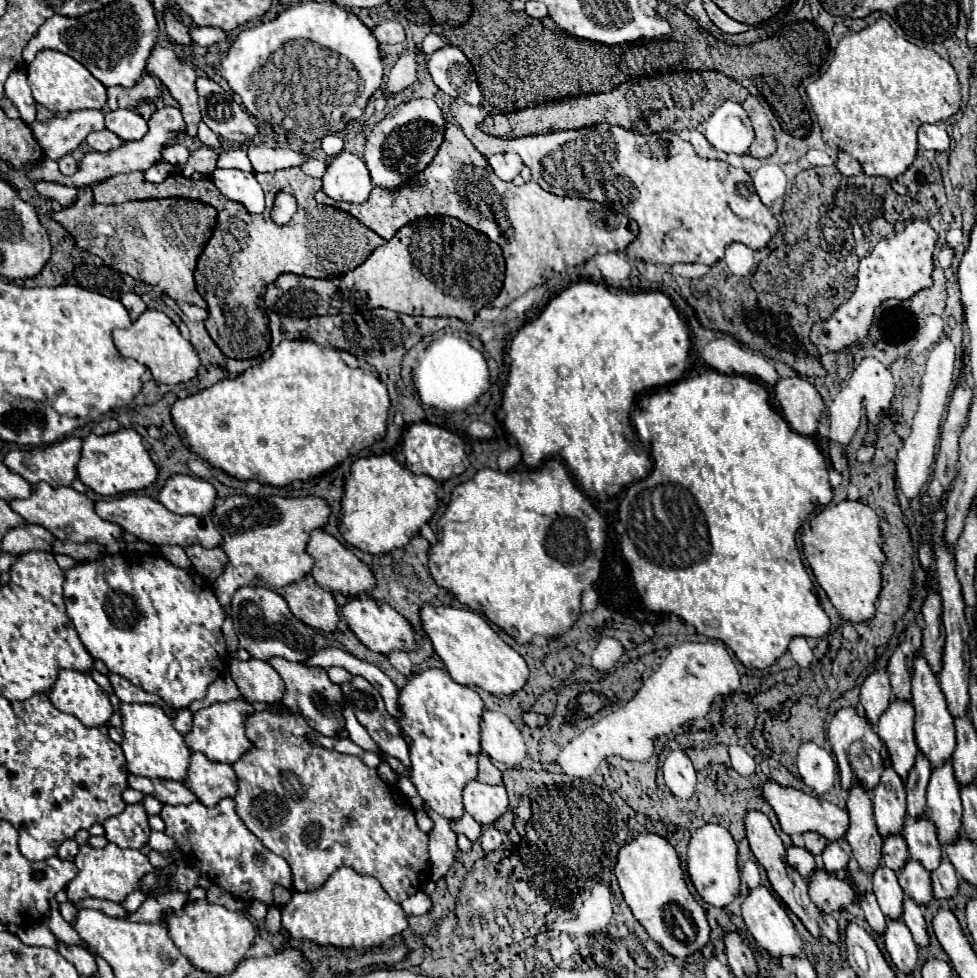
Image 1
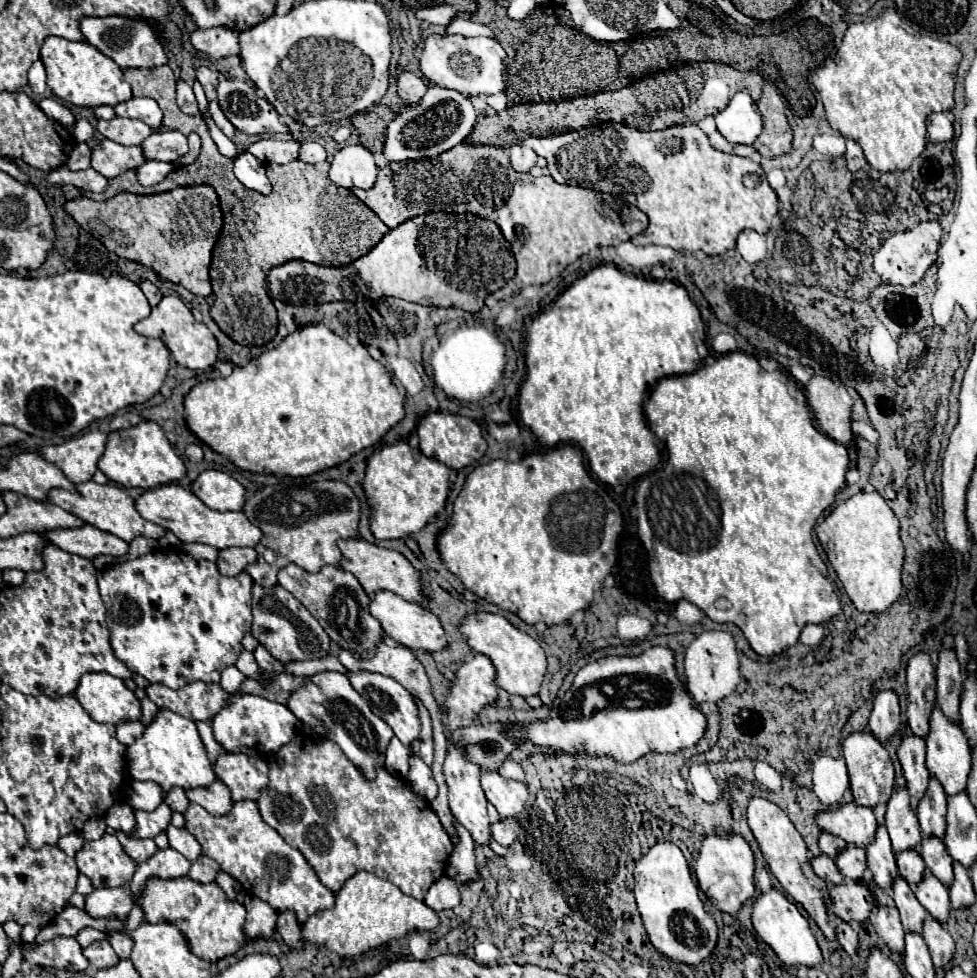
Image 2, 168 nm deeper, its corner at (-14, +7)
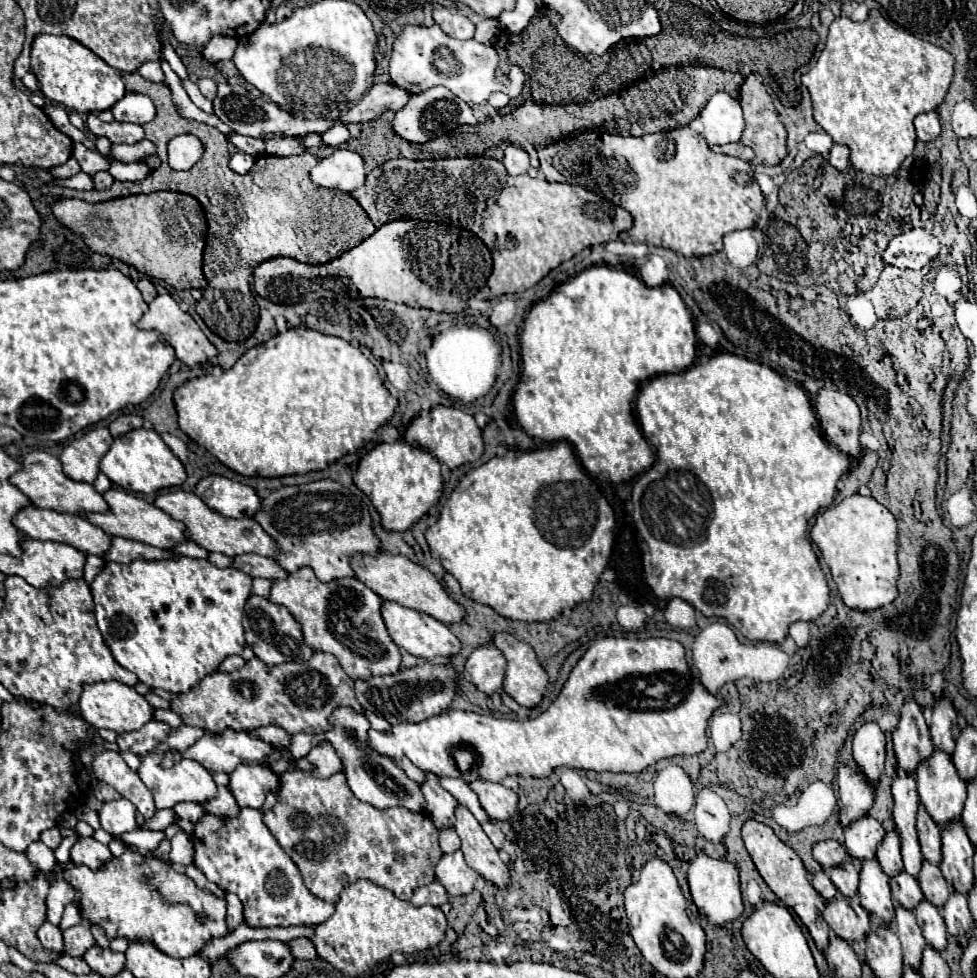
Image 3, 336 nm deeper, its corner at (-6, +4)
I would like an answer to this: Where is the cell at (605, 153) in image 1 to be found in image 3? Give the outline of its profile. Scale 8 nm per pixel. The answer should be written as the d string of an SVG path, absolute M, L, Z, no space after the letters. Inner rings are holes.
M690 127L642 137L584 131L546 145L538 159L548 181L580 185L624 207L634 217L634 227L620 235L624 243L666 247L684 257L718 253L724 235L754 227L764 207L750 163L714 153Z

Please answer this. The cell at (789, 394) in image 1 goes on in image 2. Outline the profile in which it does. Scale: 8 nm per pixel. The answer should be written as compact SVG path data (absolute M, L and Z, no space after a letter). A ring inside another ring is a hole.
M814 376L806 386L808 404L816 416L818 428L836 442L850 446L854 442L852 432L852 396L846 386L836 386L830 378Z

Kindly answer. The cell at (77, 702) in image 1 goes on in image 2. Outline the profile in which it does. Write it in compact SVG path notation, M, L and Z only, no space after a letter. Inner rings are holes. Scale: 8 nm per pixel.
M84 674L74 696L96 722L120 724L128 720L140 720L142 716L142 706L136 694L124 684L122 678L112 674Z

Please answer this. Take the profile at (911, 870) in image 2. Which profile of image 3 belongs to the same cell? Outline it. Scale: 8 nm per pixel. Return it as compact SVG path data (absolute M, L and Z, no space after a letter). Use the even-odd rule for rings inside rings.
M900 871L898 875L890 877L890 889L892 889L892 897L898 903L902 903L902 907L914 909L924 899L918 879L906 871Z

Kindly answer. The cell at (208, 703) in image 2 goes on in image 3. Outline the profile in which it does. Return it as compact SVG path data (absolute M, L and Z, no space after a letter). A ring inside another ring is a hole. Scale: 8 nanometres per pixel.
M314 651L312 659L306 663L282 663L270 667L254 657L234 673L216 671L188 693L172 699L170 711L180 715L182 723L200 727L208 733L220 733L226 729L250 731L254 727L278 723L294 735L298 731L326 731L326 727L330 727L328 715L338 705L362 711L354 699L354 683L336 657L324 651Z

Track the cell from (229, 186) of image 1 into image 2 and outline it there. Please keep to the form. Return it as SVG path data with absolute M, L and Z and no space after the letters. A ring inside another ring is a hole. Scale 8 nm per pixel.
M242 152L242 154L236 156L234 174L246 188L262 192L262 194L270 192L270 182L264 174L264 162L260 162L250 152Z

